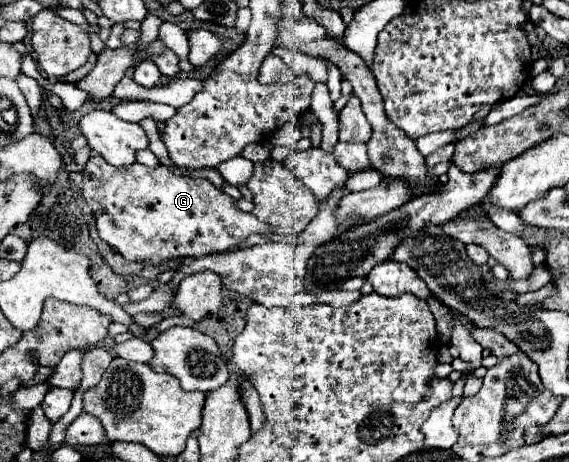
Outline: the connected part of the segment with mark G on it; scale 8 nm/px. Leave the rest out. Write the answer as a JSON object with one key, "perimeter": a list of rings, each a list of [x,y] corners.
{"perimeter":[[[92,154],[82,176],[82,196],[92,208],[100,238],[128,262],[160,266],[166,260],[230,252],[254,234],[272,234],[266,222],[242,212],[236,200],[214,188],[212,182],[176,176],[162,164],[156,168],[142,164],[112,166],[98,154]]]}

